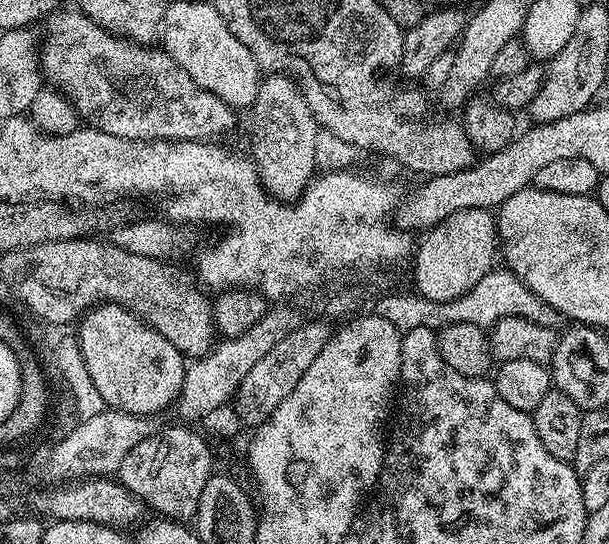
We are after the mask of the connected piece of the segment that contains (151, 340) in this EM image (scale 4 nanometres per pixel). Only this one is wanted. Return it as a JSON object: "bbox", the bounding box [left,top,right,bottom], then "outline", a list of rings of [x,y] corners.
{"bbox":[76,303,187,417],"outline":[[[109,303],[87,309],[77,325],[76,340],[84,355],[84,367],[88,367],[96,391],[100,391],[109,408],[153,417],[165,414],[165,409],[177,402],[187,362],[164,335],[143,323],[132,311]]]}

